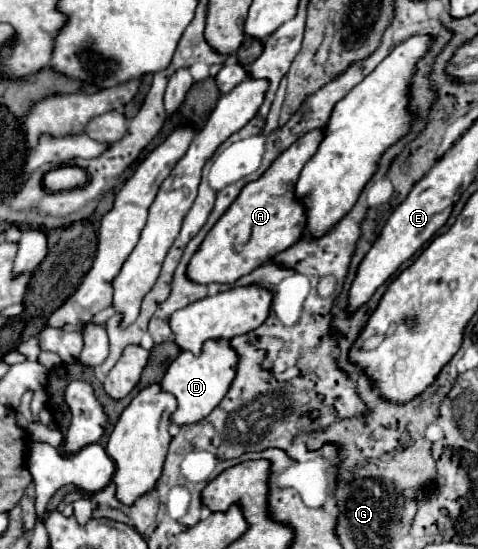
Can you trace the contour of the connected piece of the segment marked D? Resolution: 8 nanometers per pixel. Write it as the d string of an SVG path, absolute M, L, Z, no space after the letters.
M209 340L203 346L203 354L195 356L193 352L181 352L167 368L161 386L177 398L177 410L173 414L175 424L195 424L203 420L229 392L233 378L237 374L239 354L229 344L229 340Z

